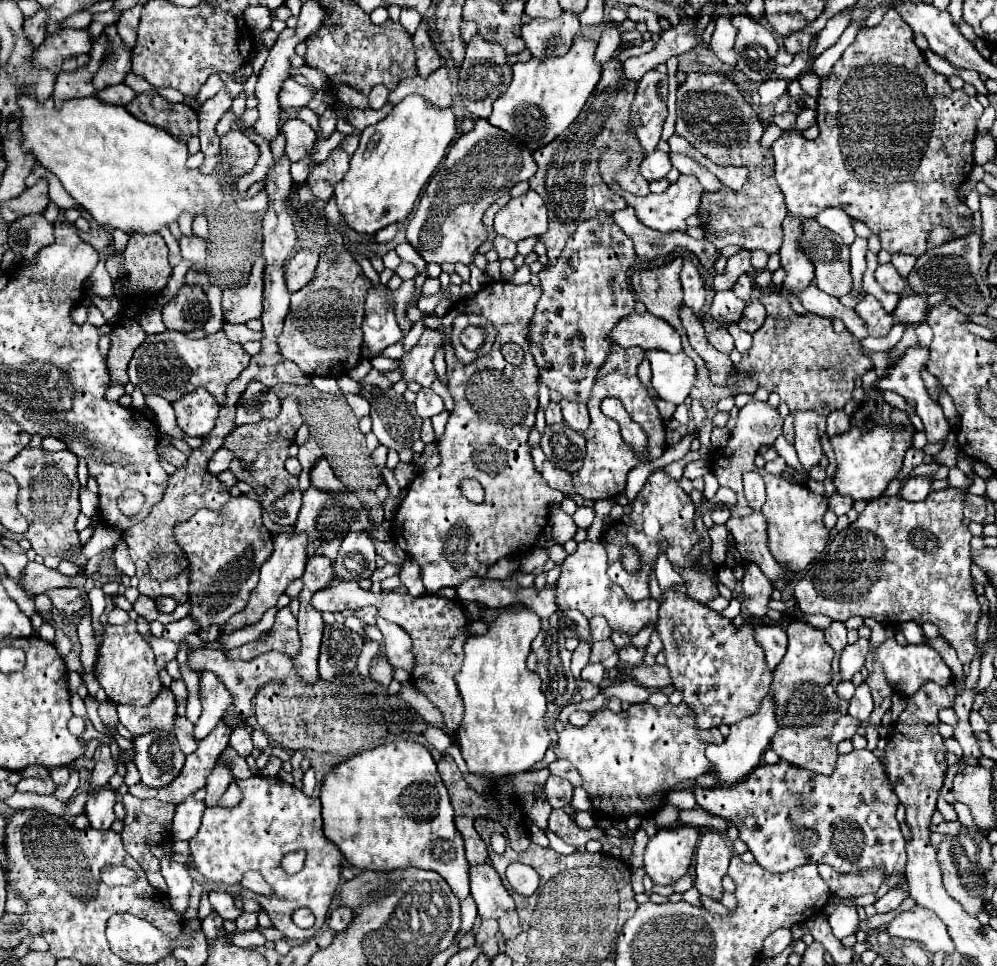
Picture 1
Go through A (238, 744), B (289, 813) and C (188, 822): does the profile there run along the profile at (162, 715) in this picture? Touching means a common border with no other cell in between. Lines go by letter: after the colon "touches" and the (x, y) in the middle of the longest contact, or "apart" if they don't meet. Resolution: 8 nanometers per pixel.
A: apart
B: apart
C: apart

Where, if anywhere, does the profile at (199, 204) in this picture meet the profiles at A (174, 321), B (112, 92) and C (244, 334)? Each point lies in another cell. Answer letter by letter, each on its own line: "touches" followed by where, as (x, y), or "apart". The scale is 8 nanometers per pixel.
A: apart
B: touches (108, 102)
C: apart

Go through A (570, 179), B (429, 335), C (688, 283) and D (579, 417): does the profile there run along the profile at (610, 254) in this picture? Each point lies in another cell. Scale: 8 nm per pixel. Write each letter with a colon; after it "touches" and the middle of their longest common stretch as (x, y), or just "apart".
A: touches (573, 233)
B: apart
C: apart
D: touches (574, 401)

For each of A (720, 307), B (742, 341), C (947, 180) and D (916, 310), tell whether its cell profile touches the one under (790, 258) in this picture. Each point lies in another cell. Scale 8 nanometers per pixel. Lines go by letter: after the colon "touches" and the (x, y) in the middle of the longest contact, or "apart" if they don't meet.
A: apart
B: apart
C: touches (796, 215)
D: apart

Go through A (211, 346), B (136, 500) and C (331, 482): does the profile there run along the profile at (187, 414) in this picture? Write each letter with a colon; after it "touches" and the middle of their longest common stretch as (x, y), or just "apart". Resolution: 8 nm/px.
A: touches (195, 389)
B: apart
C: apart

